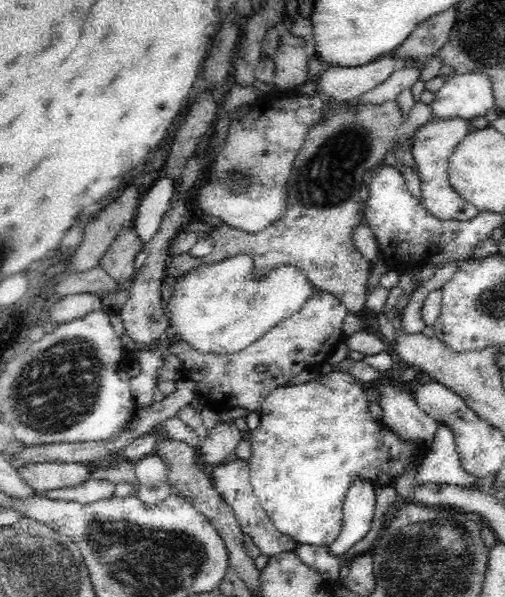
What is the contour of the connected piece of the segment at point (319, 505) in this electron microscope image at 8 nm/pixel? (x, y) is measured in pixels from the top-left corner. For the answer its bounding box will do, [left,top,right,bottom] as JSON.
[247,369,427,545]

